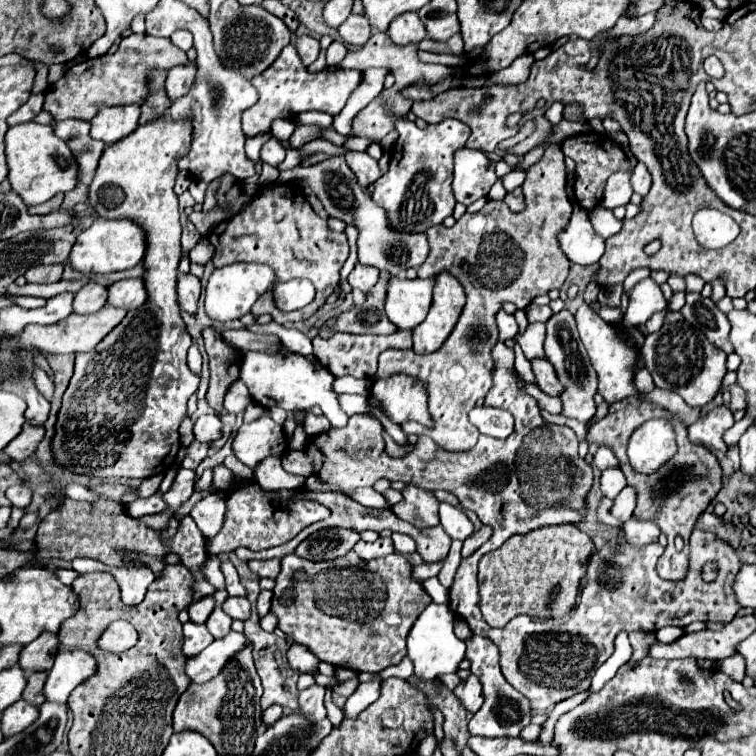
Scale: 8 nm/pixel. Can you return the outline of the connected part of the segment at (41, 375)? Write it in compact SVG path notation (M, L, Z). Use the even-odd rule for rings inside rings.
M39 368L34 369L32 377L40 393L51 402L54 392L53 380Z

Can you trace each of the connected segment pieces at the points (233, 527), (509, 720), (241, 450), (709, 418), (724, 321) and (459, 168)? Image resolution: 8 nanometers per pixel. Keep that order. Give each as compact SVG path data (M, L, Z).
M253 485L229 493L225 503L227 503L227 513L225 513L223 529L213 539L207 541L207 551L211 555L235 551L237 547L249 547L253 551L277 547L293 539L307 525L329 517L329 509L313 501L291 501L291 505L287 507L275 507L269 501L263 501L261 493L253 489Z
M471 635L467 641L467 651L465 659L471 663L471 673L479 677L483 685L483 695L485 703L483 707L473 715L469 721L469 731L471 735L483 735L483 737L517 737L525 725L531 723L531 705L527 697L523 697L519 691L515 691L503 677L499 669L499 649L487 639L479 635Z
M269 413L249 423L249 427L239 427L233 439L235 457L247 467L255 469L263 459L271 455L283 455L287 451L287 439L283 427L277 425Z
M721 405L713 407L705 415L701 415L693 425L689 425L689 439L695 445L707 447L717 459L727 455L727 445L723 443L723 433L733 425L733 413Z
M687 293L687 303L681 313L685 321L699 327L715 347L727 355L733 353L733 345L729 341L729 319L715 307L711 299L705 299L701 293Z
M465 147L455 153L453 193L459 203L471 205L479 197L487 197L495 181L495 163L483 151Z

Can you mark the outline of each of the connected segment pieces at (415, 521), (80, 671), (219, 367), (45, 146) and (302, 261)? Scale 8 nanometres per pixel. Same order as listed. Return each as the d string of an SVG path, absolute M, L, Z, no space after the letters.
M407 485L401 491L401 495L403 495L403 499L391 507L391 511L399 519L403 519L419 529L439 525L439 501L431 491L421 489L417 485Z
M77 649L77 651L61 651L55 657L55 665L49 671L47 683L45 683L45 697L47 701L67 703L67 697L71 691L87 681L95 673L95 657L89 651Z
M211 327L203 329L203 341L205 341L205 351L209 355L209 369L211 369L207 401L217 411L217 415L221 415L223 397L229 391L229 387L239 379L243 353L227 345L221 333Z
M23 123L9 127L5 135L7 145L7 165L9 165L9 183L15 193L21 195L25 205L39 205L55 197L57 193L67 193L77 187L79 165L63 139L53 133L53 125Z
M269 183L261 185L261 189L253 195L251 203L239 211L237 215L229 217L227 221L219 223L207 239L215 247L213 265L225 267L237 261L253 261L269 265L279 281L289 281L295 277L309 279L315 285L315 299L303 309L293 313L279 313L275 309L271 297L261 297L257 305L251 307L255 317L269 313L273 321L287 323L287 321L303 321L311 317L325 299L335 291L339 283L339 271L349 257L349 243L345 233L333 233L327 227L327 219L321 219L305 199L301 187L297 183Z

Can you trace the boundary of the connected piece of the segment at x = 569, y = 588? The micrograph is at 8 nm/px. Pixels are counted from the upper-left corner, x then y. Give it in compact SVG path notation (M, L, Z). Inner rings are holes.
M557 525L531 531L527 535L515 535L507 539L499 549L483 555L479 561L479 593L481 593L481 613L491 627L503 627L515 615L531 617L563 617L571 611L579 581L587 571L587 557L593 551L593 541L587 533L579 531L575 525Z

